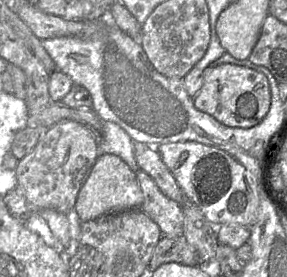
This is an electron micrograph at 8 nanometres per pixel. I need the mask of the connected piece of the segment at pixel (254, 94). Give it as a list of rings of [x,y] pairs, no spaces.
[[[225,63],[204,69],[203,85],[193,101],[198,110],[226,126],[251,128],[260,123],[268,113],[271,94],[264,74],[247,67]]]

